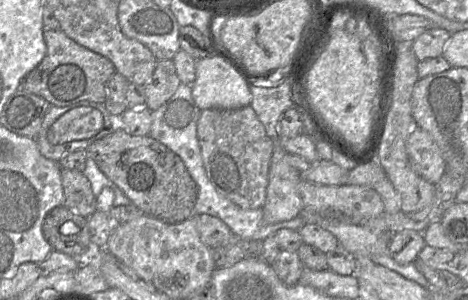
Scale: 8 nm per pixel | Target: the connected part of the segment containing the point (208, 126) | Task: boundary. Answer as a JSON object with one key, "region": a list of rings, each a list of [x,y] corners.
{"region":[[[245,106],[237,109],[201,110],[197,137],[207,177],[215,189],[242,209],[263,208],[276,141],[267,135],[254,109]]]}

